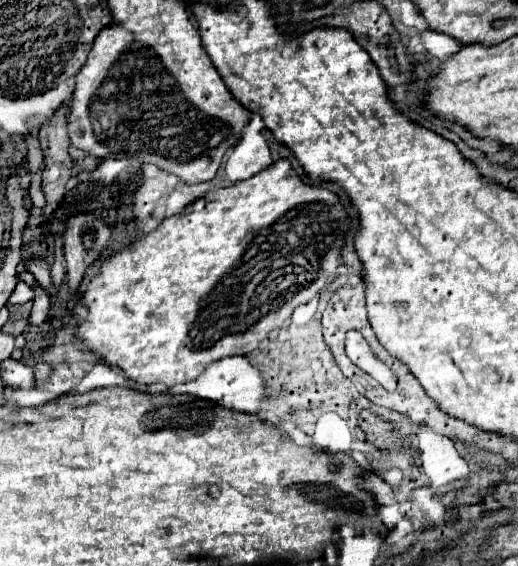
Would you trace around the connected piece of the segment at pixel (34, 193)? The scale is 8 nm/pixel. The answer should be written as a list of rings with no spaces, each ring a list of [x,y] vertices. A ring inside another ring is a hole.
[[[44,164],[40,166],[40,172],[36,176],[32,176],[32,184],[30,184],[30,198],[34,202],[34,206],[46,206],[46,196],[42,192],[42,170],[44,170]]]

